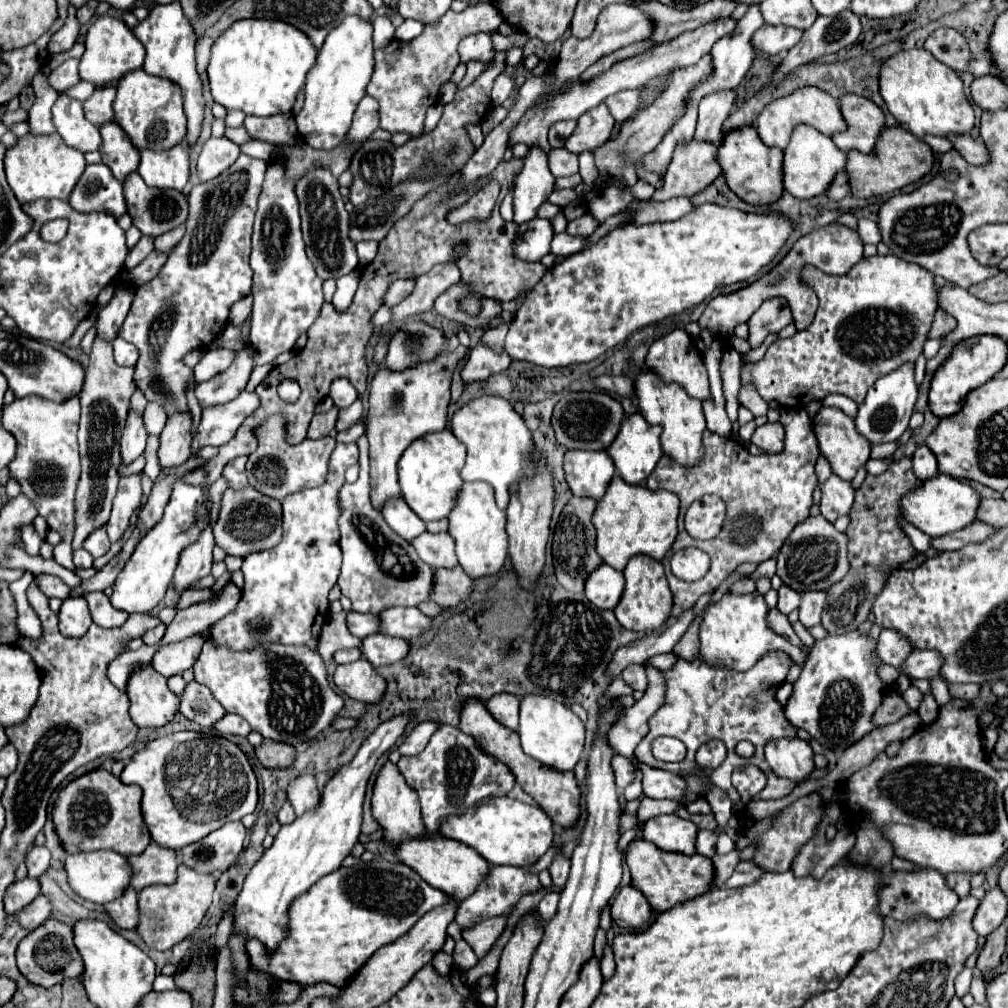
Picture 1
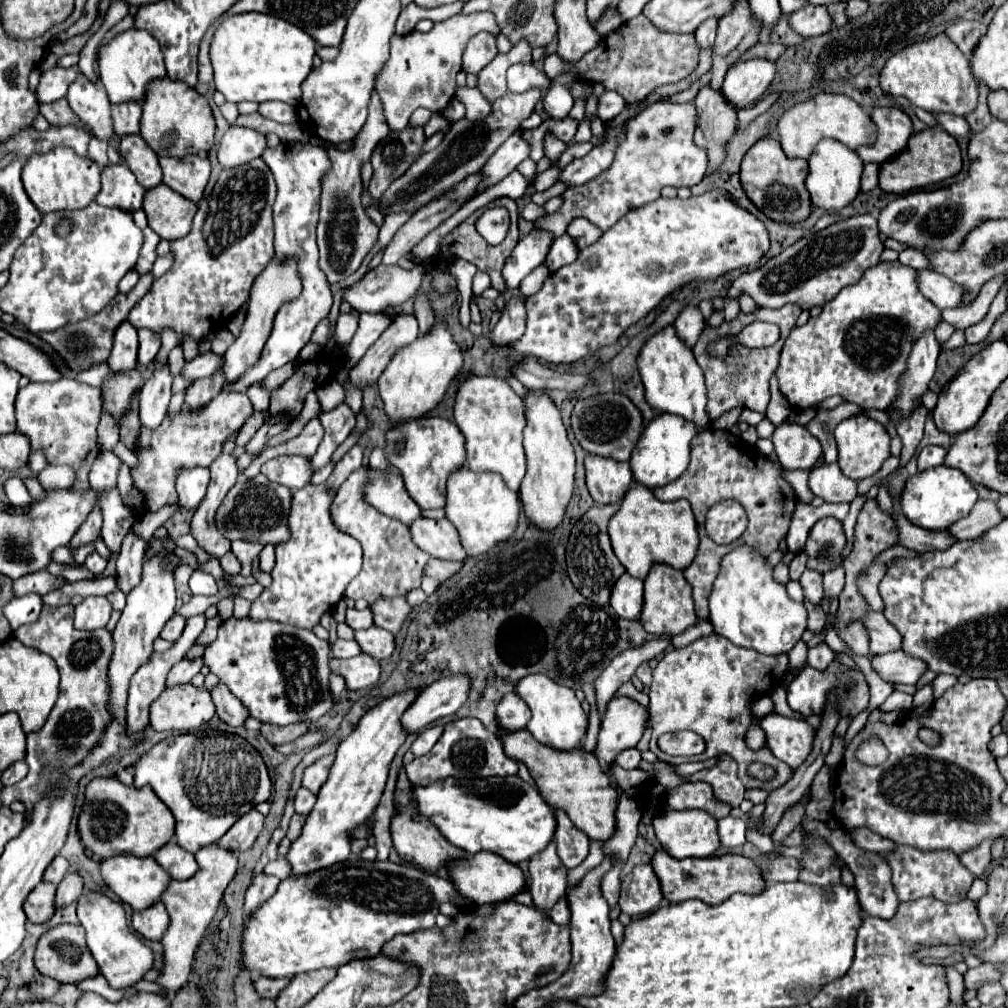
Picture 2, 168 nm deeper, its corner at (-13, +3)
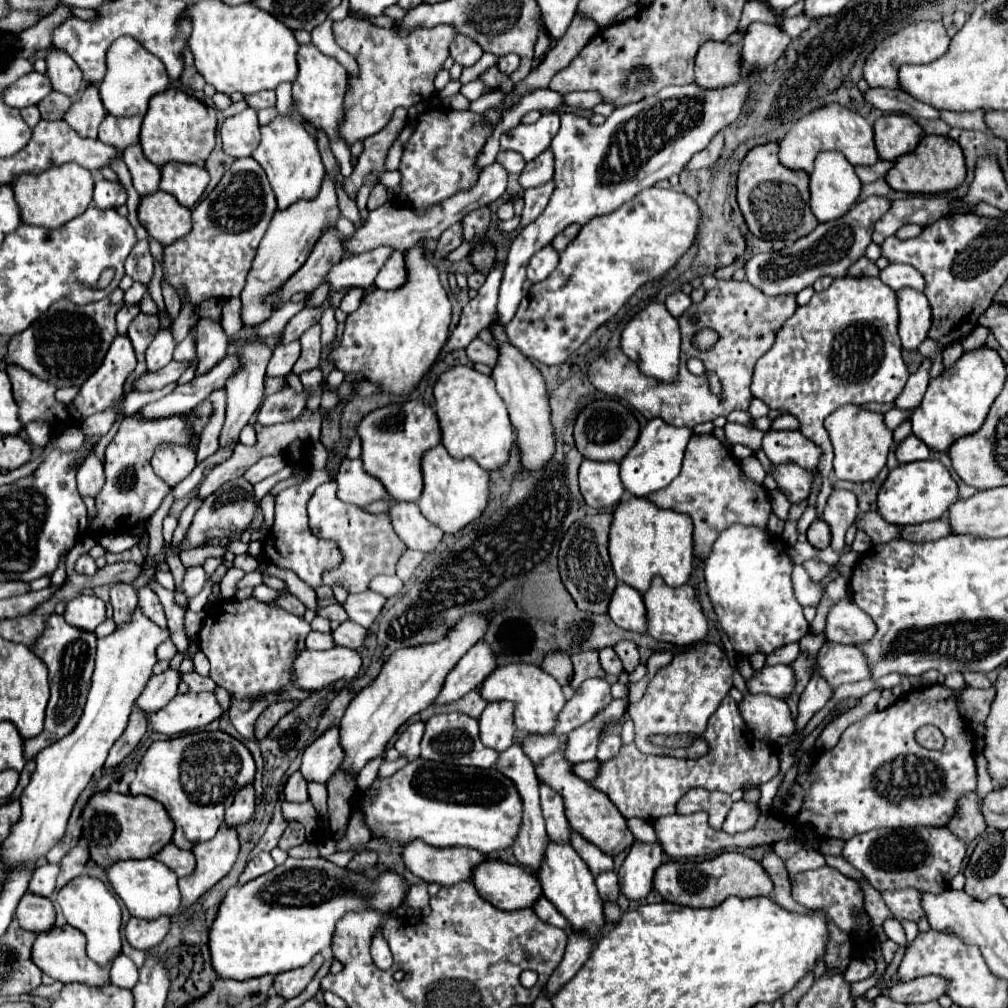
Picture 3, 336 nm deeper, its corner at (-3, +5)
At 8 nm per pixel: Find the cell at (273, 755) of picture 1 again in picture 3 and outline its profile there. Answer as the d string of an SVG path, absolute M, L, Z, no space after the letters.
M279 701L279 703L273 703L269 705L257 719L255 723L255 739L261 741L265 739L265 735L275 727L275 723L285 715L289 713L291 709L295 707L295 701Z

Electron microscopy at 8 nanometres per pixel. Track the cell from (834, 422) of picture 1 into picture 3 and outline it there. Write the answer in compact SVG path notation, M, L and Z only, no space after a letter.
M845 405L833 411L825 419L825 429L829 431L833 449L835 449L835 477L837 479L847 479L847 481L871 481L877 477L877 473L885 467L887 455L893 443L893 431L885 425L883 413L867 411L859 405Z

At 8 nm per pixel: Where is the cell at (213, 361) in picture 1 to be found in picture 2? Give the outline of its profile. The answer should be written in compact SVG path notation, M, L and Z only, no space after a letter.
M205 353L205 355L197 355L193 361L185 363L181 373L187 381L191 381L191 379L201 379L201 377L211 377L211 373L221 369L221 365L223 365L223 355Z

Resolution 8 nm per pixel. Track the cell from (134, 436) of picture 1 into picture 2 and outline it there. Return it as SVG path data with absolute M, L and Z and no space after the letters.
M169 369L155 371L139 393L139 419L141 427L157 429L167 415L171 399L171 373Z

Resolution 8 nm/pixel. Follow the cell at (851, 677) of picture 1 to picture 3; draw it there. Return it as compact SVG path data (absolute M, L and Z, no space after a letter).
M765 665L747 681L749 693L769 693L781 699L793 691L793 685L795 679L789 665Z

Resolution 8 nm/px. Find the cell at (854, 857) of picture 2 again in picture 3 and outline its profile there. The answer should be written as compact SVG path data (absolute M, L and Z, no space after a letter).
M887 919L887 921L883 923L883 931L885 931L885 935L887 935L891 941L895 941L897 945L903 945L903 947L905 947L905 931L903 931L903 927L901 927L899 921Z

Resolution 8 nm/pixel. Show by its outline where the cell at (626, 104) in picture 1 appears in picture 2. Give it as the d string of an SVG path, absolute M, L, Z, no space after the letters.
M605 91L599 97L597 114L603 122L608 122L613 117L617 117L623 111L623 107L625 107L625 101L623 101L623 97L619 97L619 93Z

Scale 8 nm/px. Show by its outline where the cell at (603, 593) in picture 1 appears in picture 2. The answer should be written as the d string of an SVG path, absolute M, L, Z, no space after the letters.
M623 573L615 589L611 589L611 607L623 619L637 619L643 607L643 581Z

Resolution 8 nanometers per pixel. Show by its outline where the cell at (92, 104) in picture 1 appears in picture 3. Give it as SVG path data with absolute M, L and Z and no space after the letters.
M107 115L105 121L99 127L99 139L107 145L113 145L117 149L125 149L133 143L139 143L139 131L141 131L143 117L113 117Z

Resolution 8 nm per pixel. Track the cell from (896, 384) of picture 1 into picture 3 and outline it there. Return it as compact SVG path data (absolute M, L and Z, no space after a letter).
M903 287L897 291L897 307L901 343L905 349L917 349L931 327L931 307L927 303L927 297L921 291Z

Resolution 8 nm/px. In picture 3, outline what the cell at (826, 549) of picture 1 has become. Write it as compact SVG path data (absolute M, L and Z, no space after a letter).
M817 519L811 523L809 531L807 531L807 541L815 547L815 549L825 549L831 543L831 533L829 533L829 525L823 519Z

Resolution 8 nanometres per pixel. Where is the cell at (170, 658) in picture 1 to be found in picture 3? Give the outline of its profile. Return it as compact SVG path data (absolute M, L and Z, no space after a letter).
M165 669L161 675L153 675L149 681L149 687L145 687L135 707L149 717L153 711L159 711L175 697L179 681L181 681L179 671L175 669Z

